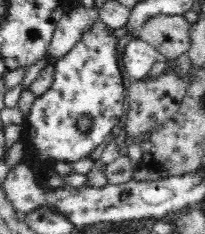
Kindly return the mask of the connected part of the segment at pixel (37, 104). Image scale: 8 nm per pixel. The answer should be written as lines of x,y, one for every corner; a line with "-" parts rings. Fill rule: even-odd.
95,20
91,26
89,26
89,30
83,30
83,36
81,36
81,40
79,42
76,42
76,44
65,54
65,56
61,56
61,58
58,58
54,62
54,79
51,85
51,88
47,90
47,92
44,92
41,96
38,96
31,105
31,108
28,112
28,115
26,116
26,120
23,124
23,130
20,134
20,141
22,143
25,143
27,145
27,150
25,154
25,160
31,162
29,164
29,168
33,170
33,172
36,169
39,169
39,171
45,172
43,175
46,177
47,171
51,168
51,166
55,162
65,162
65,163
71,163
71,162
77,162
77,160
83,160
83,158
87,158
90,156
91,152
101,144
101,142
107,142
107,135
111,133
113,130
120,128
120,121
123,116
125,116
125,96
126,96
126,90
123,87
123,76
121,75
121,70
119,69
119,55
117,55
117,52
115,51
115,45
118,41
117,38
115,38
112,35
112,29
109,28
105,23
103,23
101,20
-
83,115
89,115
89,117
93,117
93,126
91,126
91,130
89,132
83,132
82,130
79,130
77,128
77,121
80,116

